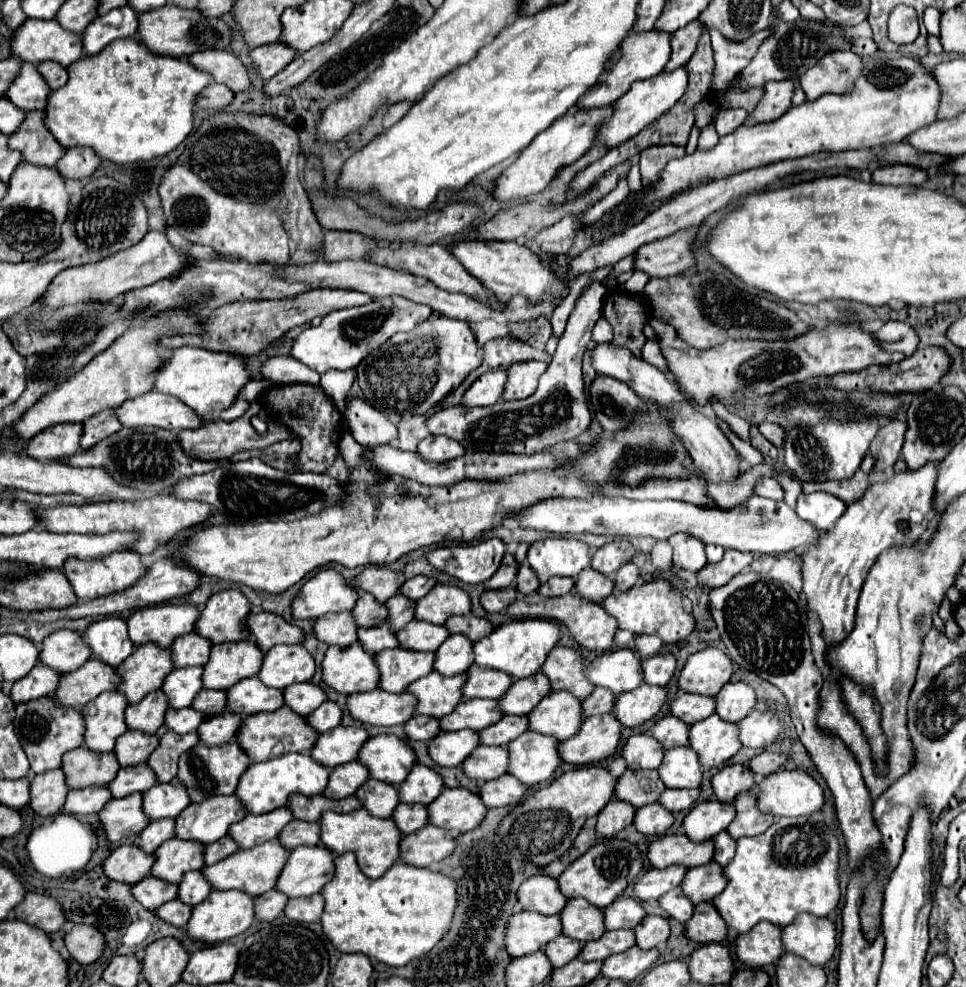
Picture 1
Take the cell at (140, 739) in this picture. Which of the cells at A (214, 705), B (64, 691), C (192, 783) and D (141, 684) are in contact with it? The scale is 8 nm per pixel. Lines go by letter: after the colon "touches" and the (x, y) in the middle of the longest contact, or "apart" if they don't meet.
A: apart
B: apart
C: apart
D: apart

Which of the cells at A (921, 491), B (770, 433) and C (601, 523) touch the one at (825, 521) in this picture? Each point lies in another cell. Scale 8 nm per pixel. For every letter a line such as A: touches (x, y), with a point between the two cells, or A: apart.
A: touches (837, 520)
B: apart
C: touches (807, 521)

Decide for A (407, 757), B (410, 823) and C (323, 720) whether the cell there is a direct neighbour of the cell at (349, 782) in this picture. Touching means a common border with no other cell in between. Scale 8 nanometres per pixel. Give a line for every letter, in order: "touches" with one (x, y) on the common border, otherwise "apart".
A: touches (366, 766)
B: apart
C: apart

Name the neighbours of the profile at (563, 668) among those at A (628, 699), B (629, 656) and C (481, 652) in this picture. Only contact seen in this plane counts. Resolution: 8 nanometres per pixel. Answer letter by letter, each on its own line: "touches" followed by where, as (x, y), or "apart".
A: apart
B: touches (587, 676)
C: touches (547, 657)

